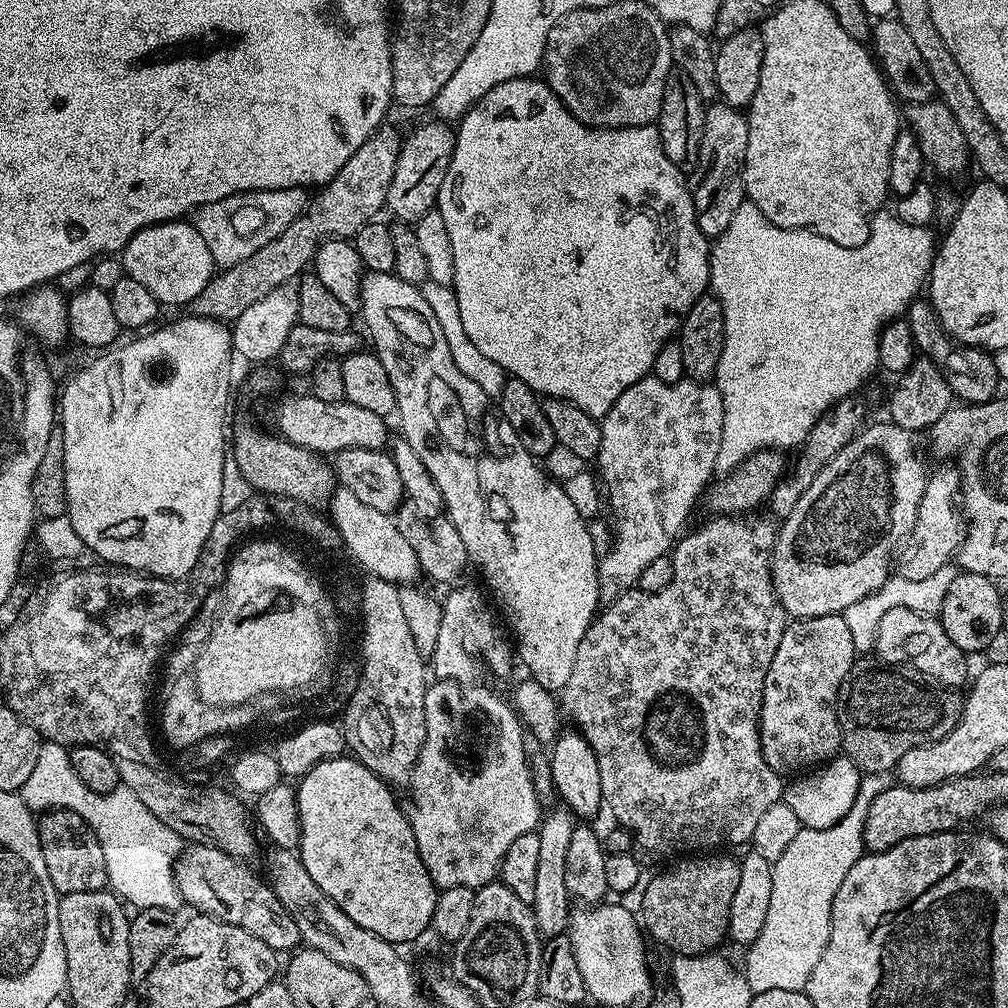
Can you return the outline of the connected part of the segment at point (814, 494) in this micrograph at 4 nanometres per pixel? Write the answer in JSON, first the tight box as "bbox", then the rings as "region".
{"bbox":[772,423,930,620],"region":[[[869,423],[863,430],[857,432],[855,438],[845,448],[838,450],[838,454],[834,454],[834,458],[825,462],[824,469],[814,478],[814,482],[810,482],[810,486],[804,491],[802,498],[798,498],[794,510],[790,510],[779,525],[776,533],[776,545],[772,547],[772,585],[776,591],[777,600],[789,617],[809,620],[812,616],[842,614],[850,606],[854,606],[854,602],[874,595],[890,579],[888,563],[890,565],[893,563],[896,549],[900,547],[902,541],[916,524],[918,506],[922,502],[925,490],[928,489],[930,468],[924,465],[924,460],[920,457],[919,450],[916,449],[917,437],[913,433],[907,432],[905,428],[898,427],[897,424],[883,423],[872,425]]]}

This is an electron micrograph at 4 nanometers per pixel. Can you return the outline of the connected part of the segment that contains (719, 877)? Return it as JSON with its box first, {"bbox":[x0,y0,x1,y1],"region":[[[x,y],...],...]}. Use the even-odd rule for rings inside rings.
{"bbox":[640,854,740,955],"region":[[[692,854],[677,859],[673,868],[648,880],[640,907],[642,924],[647,935],[665,944],[669,953],[702,955],[719,949],[719,944],[725,943],[730,901],[734,899],[740,877],[740,860],[724,855],[728,854]]]}

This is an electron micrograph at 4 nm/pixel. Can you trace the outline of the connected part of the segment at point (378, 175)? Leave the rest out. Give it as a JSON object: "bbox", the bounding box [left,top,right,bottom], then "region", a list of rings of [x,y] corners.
{"bbox":[191,127,402,322],"region":[[[388,127],[377,128],[374,134],[370,134],[370,138],[366,138],[366,142],[362,142],[362,146],[358,146],[358,150],[354,150],[350,162],[346,162],[346,166],[342,166],[342,170],[338,170],[336,177],[315,193],[317,196],[313,195],[309,199],[304,215],[299,216],[294,222],[290,222],[290,226],[286,226],[286,230],[282,230],[282,234],[278,234],[278,238],[266,242],[266,246],[262,246],[262,250],[254,250],[254,254],[250,254],[250,258],[217,271],[213,275],[212,281],[206,286],[206,290],[202,290],[202,294],[198,294],[198,298],[192,300],[191,311],[197,316],[207,316],[209,320],[234,322],[242,314],[242,310],[246,310],[246,306],[254,306],[254,302],[258,302],[258,298],[266,298],[266,294],[270,294],[270,290],[283,288],[289,282],[295,281],[307,269],[304,267],[307,264],[309,267],[313,263],[317,247],[321,242],[333,238],[355,237],[356,232],[362,230],[362,226],[366,226],[373,218],[379,217],[376,215],[379,214],[380,208],[382,212],[388,202],[390,182],[394,182],[394,166],[398,162],[402,143],[401,133],[398,134],[394,129]]]}

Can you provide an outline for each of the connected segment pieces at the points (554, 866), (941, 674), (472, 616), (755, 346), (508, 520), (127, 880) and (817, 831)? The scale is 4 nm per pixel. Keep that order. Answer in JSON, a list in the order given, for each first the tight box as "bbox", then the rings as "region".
[{"bbox":[531,806,577,938],"region":[[[557,806],[549,816],[547,813],[538,825],[540,834],[538,838],[538,871],[534,881],[534,898],[531,906],[536,925],[540,927],[540,935],[544,938],[559,936],[568,931],[574,904],[566,886],[566,850],[569,849],[570,836],[577,825],[577,817],[563,806]]]},{"bbox":[874,608,969,689],"region":[[[909,608],[886,610],[876,627],[874,652],[884,660],[908,660],[914,671],[921,672],[922,675],[929,676],[948,688],[963,689],[969,679],[969,657],[961,648],[954,646],[954,642],[950,642],[950,634],[946,634],[939,619],[927,612],[915,612]]]},{"bbox":[430,584,514,682],"region":[[[464,584],[461,588],[450,589],[448,597],[443,597],[442,627],[438,630],[438,646],[434,646],[434,654],[430,658],[430,672],[431,675],[433,672],[433,677],[461,682],[475,681],[472,679],[476,676],[476,660],[468,652],[480,652],[481,658],[488,663],[489,670],[496,676],[504,676],[511,670],[512,658],[514,662],[513,645],[507,635],[504,637],[500,633],[500,628],[488,609],[489,601],[485,593],[481,592]]]},{"bbox":[710,202,938,474],"region":[[[745,202],[734,210],[734,218],[730,218],[730,226],[722,230],[722,234],[715,237],[710,248],[710,292],[720,301],[722,318],[724,319],[724,345],[722,358],[718,358],[714,383],[722,398],[722,446],[718,446],[718,458],[714,458],[714,473],[731,474],[749,456],[765,450],[789,450],[803,445],[804,439],[810,434],[812,427],[818,423],[825,412],[830,411],[839,400],[849,399],[852,392],[872,371],[877,371],[880,359],[878,358],[878,342],[880,334],[887,324],[907,313],[908,307],[921,295],[926,281],[932,271],[932,258],[938,247],[937,241],[932,241],[931,227],[906,226],[896,217],[895,211],[881,210],[872,216],[872,229],[857,248],[838,246],[838,242],[830,242],[822,238],[817,232],[809,232],[799,228],[779,228],[774,226],[750,202]]]},{"bbox":[359,271,600,694],"region":[[[365,271],[360,277],[360,307],[359,315],[364,315],[364,328],[368,331],[368,336],[372,339],[371,347],[376,353],[376,357],[386,366],[386,378],[390,378],[390,386],[394,386],[394,398],[396,399],[395,419],[400,419],[400,428],[402,438],[410,442],[410,447],[414,449],[414,454],[422,458],[422,466],[430,474],[430,478],[438,486],[440,499],[443,507],[446,509],[446,515],[451,520],[453,526],[458,530],[458,538],[462,538],[465,557],[469,561],[476,563],[478,571],[484,575],[484,580],[488,583],[487,591],[492,591],[491,599],[504,607],[504,612],[508,615],[508,620],[512,623],[511,635],[516,635],[515,643],[518,645],[518,658],[528,667],[527,672],[533,679],[545,688],[547,692],[556,694],[564,687],[566,678],[574,664],[574,654],[578,654],[578,642],[586,634],[586,630],[591,626],[594,617],[597,615],[600,599],[600,572],[598,569],[598,551],[596,544],[592,541],[592,532],[588,529],[589,521],[574,510],[574,505],[570,498],[566,498],[566,490],[551,476],[547,475],[538,463],[537,457],[531,456],[518,442],[518,434],[505,431],[504,440],[500,437],[500,428],[502,432],[502,420],[494,407],[493,401],[482,390],[482,386],[470,382],[458,366],[454,366],[454,358],[450,358],[450,346],[446,346],[446,334],[442,334],[442,326],[438,326],[438,318],[434,318],[434,310],[430,310],[430,302],[421,294],[419,287],[410,282],[402,282],[392,272],[370,272]]]},{"bbox":[18,743,186,910],"region":[[[41,743],[38,763],[18,793],[24,804],[36,814],[64,809],[80,815],[101,843],[108,875],[107,887],[125,905],[133,904],[136,910],[179,909],[182,901],[176,885],[176,862],[186,847],[185,841],[174,834],[170,826],[158,822],[158,818],[138,802],[138,794],[129,788],[121,786],[110,794],[94,794],[94,790],[82,786],[82,778],[74,774],[68,753],[69,749],[63,744]]]},{"bbox":[742,774,894,994],"region":[[[868,774],[861,779],[860,789],[854,798],[854,806],[834,826],[829,828],[801,827],[794,842],[786,846],[782,858],[772,865],[772,889],[770,890],[770,910],[766,910],[766,922],[762,925],[762,934],[747,949],[748,957],[742,965],[742,973],[749,983],[753,994],[764,990],[798,990],[807,989],[810,974],[814,974],[814,966],[818,966],[818,958],[822,958],[822,950],[826,950],[826,942],[830,942],[832,929],[832,903],[838,894],[838,886],[842,886],[842,878],[850,874],[850,866],[865,855],[864,823],[870,810],[870,802],[882,794],[882,790],[893,787],[894,780],[888,774]]]}]

